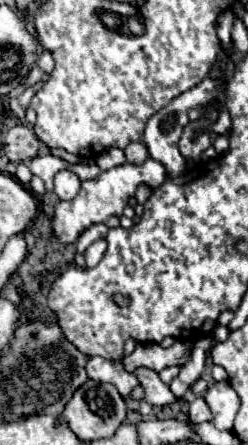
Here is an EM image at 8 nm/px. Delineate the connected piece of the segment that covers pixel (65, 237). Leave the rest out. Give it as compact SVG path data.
M148 158L140 166L120 164L116 168L100 172L96 178L82 182L82 188L80 188L80 192L78 192L78 196L74 200L68 200L68 202L60 200L54 206L54 214L52 214L52 222L50 222L52 234L58 238L58 242L72 244L72 242L78 240L78 236L88 226L92 226L96 222L106 222L114 214L122 216L122 208L128 204L128 198L134 196L138 184L146 182L150 188L158 188L162 184L162 180L166 180L166 170L162 168L162 164L158 164L152 158Z

